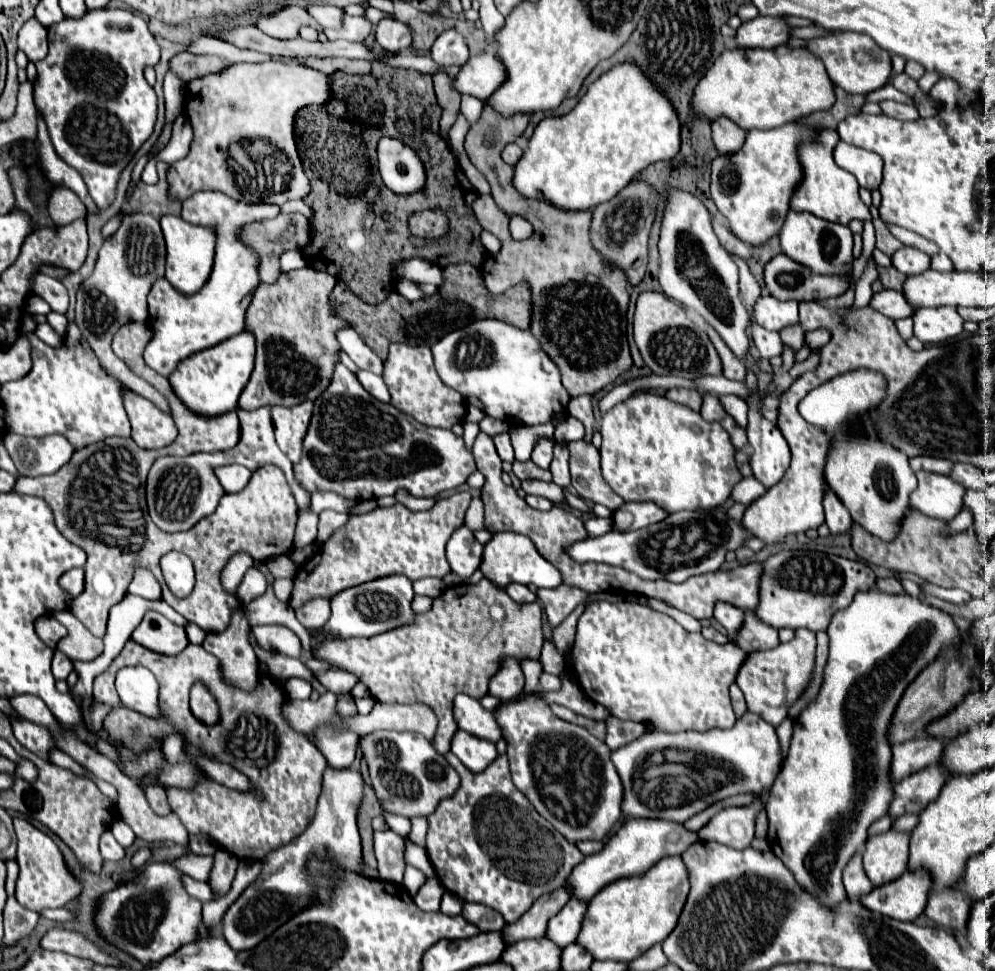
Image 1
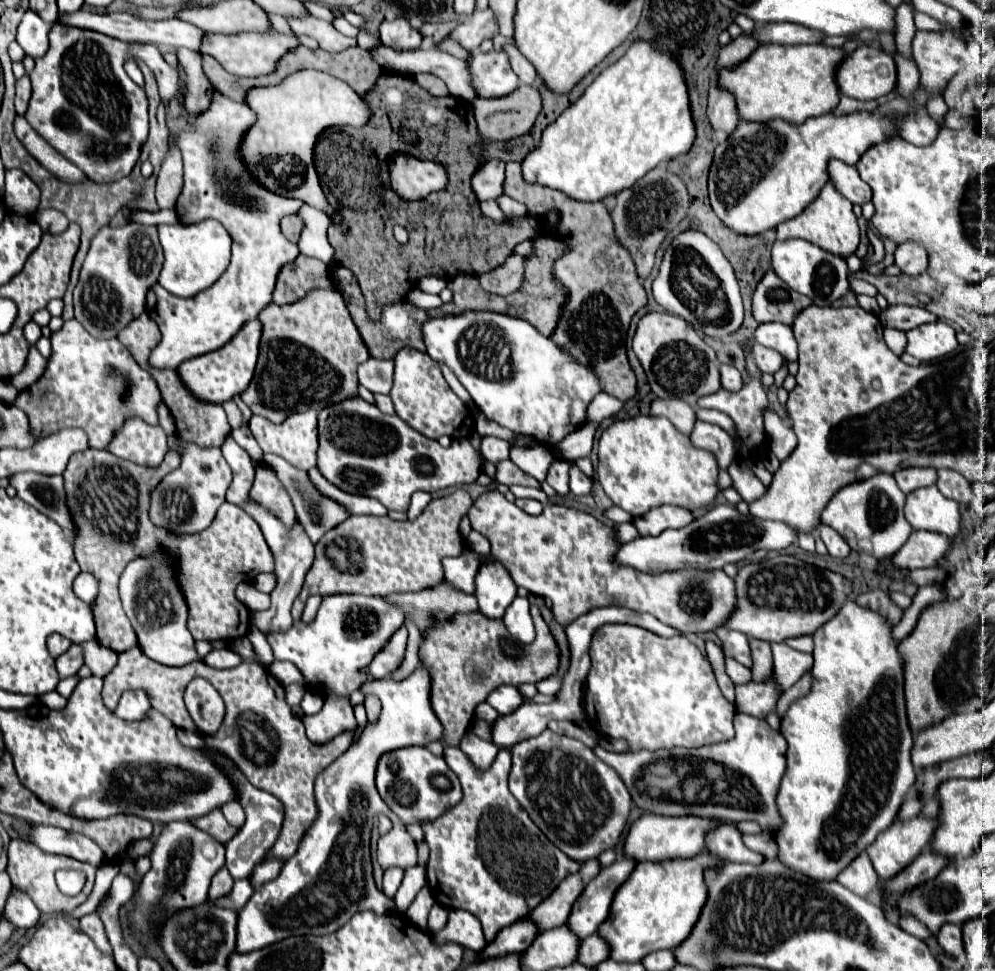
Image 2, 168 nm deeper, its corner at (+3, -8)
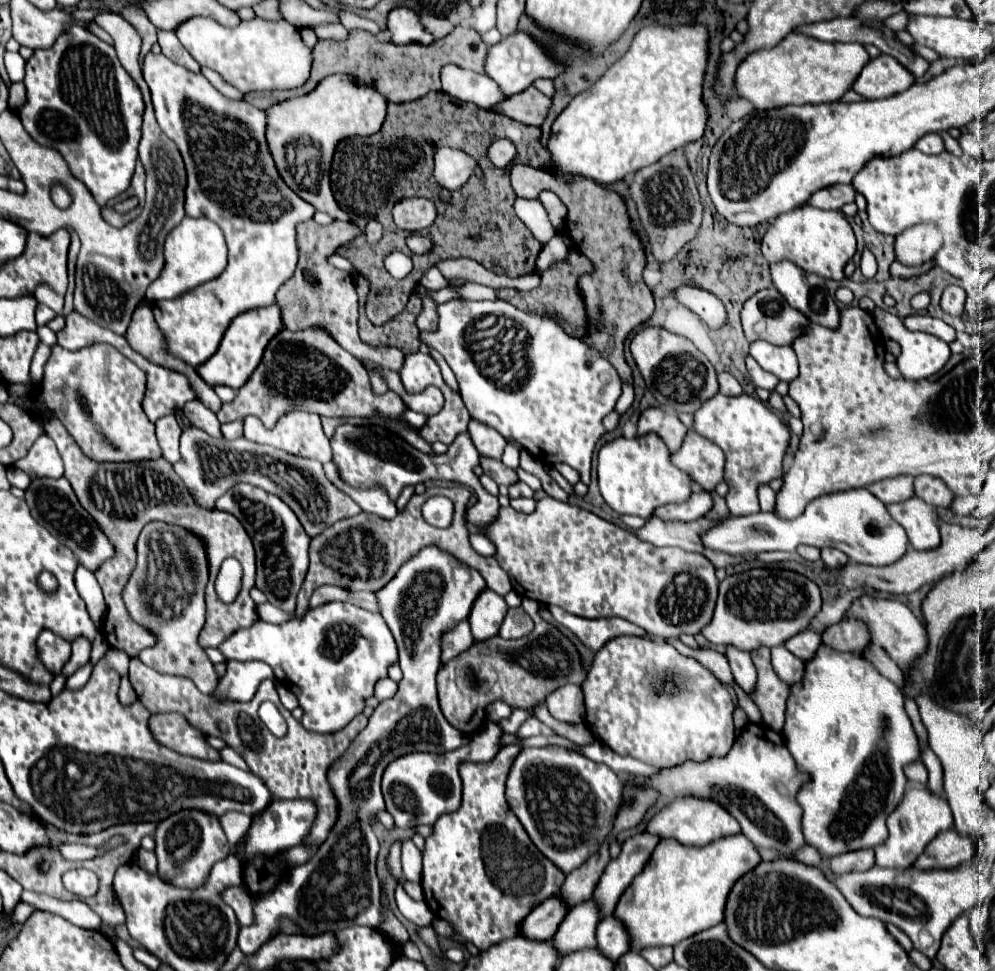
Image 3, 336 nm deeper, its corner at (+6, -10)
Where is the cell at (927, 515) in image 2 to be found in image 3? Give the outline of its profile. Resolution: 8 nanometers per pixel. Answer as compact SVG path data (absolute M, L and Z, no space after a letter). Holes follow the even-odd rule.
M905 500L887 506L891 516L905 528L915 550L931 550L939 546L939 514L925 500Z

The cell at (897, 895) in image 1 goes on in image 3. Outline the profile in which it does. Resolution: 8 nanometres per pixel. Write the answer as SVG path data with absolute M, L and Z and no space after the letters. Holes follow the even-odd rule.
M945 830L935 836L935 840L925 848L925 852L915 860L915 870L935 870L935 868L957 868L969 862L977 854L975 840L959 836L957 830Z

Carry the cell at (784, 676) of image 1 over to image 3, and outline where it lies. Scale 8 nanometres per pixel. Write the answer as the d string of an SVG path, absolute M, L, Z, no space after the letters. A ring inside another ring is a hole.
M785 646L771 648L771 662L773 662L773 670L777 672L777 676L787 686L793 686L793 684L797 684L797 682L803 680L805 662L799 660L797 656L793 656Z

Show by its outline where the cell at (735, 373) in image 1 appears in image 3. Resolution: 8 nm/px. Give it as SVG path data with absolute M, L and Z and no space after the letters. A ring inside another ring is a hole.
M721 372L719 374L719 392L725 396L739 396L739 394L743 394L743 388L733 374Z

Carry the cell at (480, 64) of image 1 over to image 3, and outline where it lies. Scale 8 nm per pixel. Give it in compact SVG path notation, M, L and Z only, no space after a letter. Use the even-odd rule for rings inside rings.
M515 32L509 38L501 40L499 44L491 46L485 58L485 74L497 82L497 86L501 88L505 96L523 92L537 78L555 78L559 72L561 72L561 64L553 62L545 54L545 50L539 44L535 44L529 36L525 36L523 32Z

